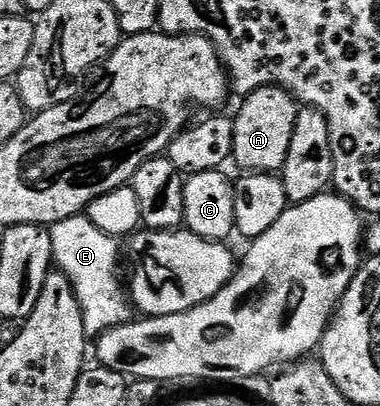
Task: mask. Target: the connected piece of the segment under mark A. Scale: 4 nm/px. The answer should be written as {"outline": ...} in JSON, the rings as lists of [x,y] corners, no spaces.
{"outline":[[[260,88],[240,101],[241,109],[232,117],[235,130],[232,159],[246,173],[280,173],[287,162],[287,150],[291,150],[291,134],[295,134],[295,122],[299,111],[298,101],[282,88]]]}

